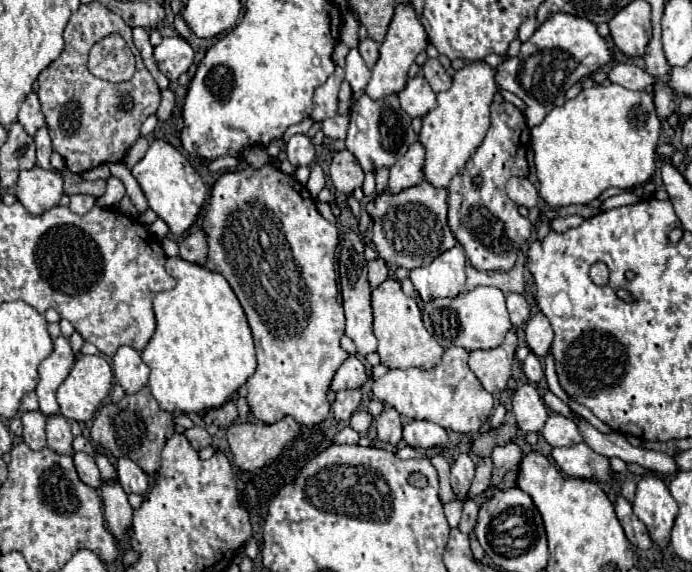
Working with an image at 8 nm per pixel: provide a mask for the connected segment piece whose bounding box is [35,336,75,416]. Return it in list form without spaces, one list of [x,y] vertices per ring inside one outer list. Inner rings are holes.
[[[59,336],[53,340],[53,346],[55,348],[53,348],[51,356],[39,364],[39,384],[35,388],[35,392],[39,396],[39,410],[45,416],[59,412],[55,392],[75,364],[75,354],[71,350],[69,338]]]

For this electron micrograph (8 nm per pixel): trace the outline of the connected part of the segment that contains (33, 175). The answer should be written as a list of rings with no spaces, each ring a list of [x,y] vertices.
[[[33,166],[21,172],[15,184],[15,196],[19,202],[33,214],[39,216],[45,210],[59,204],[63,194],[63,172],[43,170],[41,166]]]

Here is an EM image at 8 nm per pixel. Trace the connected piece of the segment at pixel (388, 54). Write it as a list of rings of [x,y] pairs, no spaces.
[[[397,4],[395,6],[395,14],[393,14],[393,20],[389,24],[389,30],[385,34],[385,40],[381,42],[379,46],[379,60],[377,64],[373,66],[373,74],[371,74],[371,80],[365,88],[365,92],[377,100],[377,98],[383,98],[391,92],[399,92],[405,82],[407,82],[407,72],[411,68],[411,64],[415,62],[417,54],[421,54],[425,48],[427,48],[427,34],[415,14],[415,8],[411,4]]]

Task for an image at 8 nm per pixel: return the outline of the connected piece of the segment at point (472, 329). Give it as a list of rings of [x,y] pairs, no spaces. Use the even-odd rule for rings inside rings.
[[[477,286],[467,294],[459,294],[455,298],[437,298],[423,306],[421,310],[423,324],[427,332],[443,346],[461,346],[465,350],[479,350],[479,348],[495,348],[503,342],[505,334],[513,326],[509,322],[509,314],[505,308],[505,294],[497,288]]]

